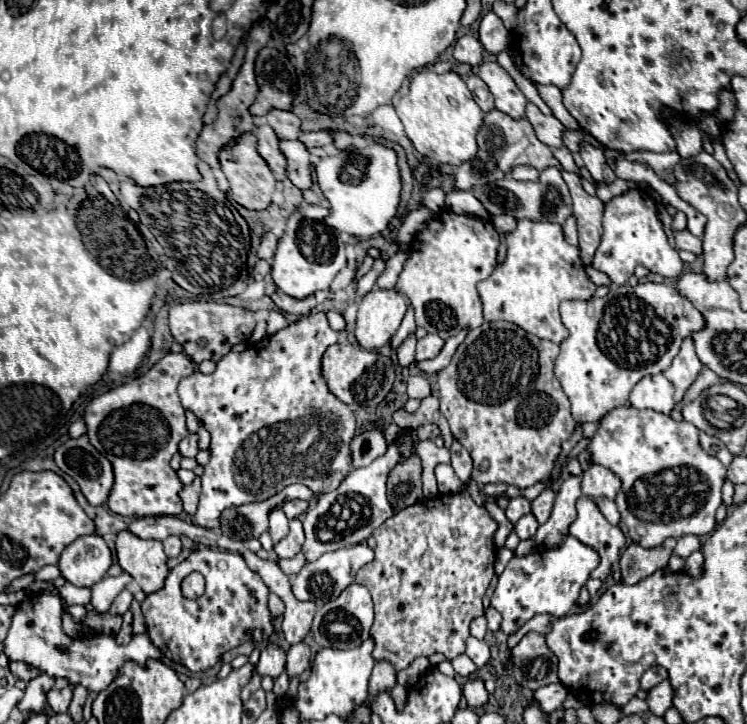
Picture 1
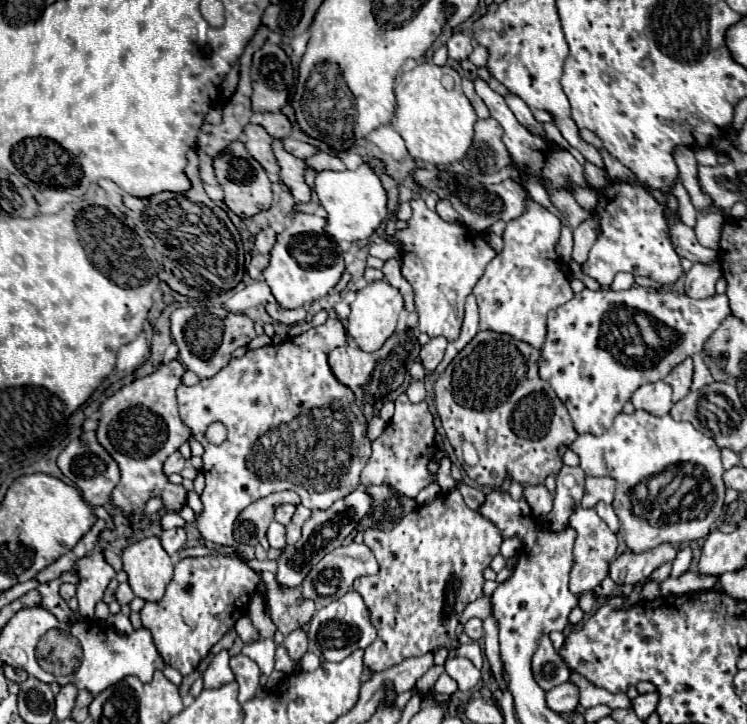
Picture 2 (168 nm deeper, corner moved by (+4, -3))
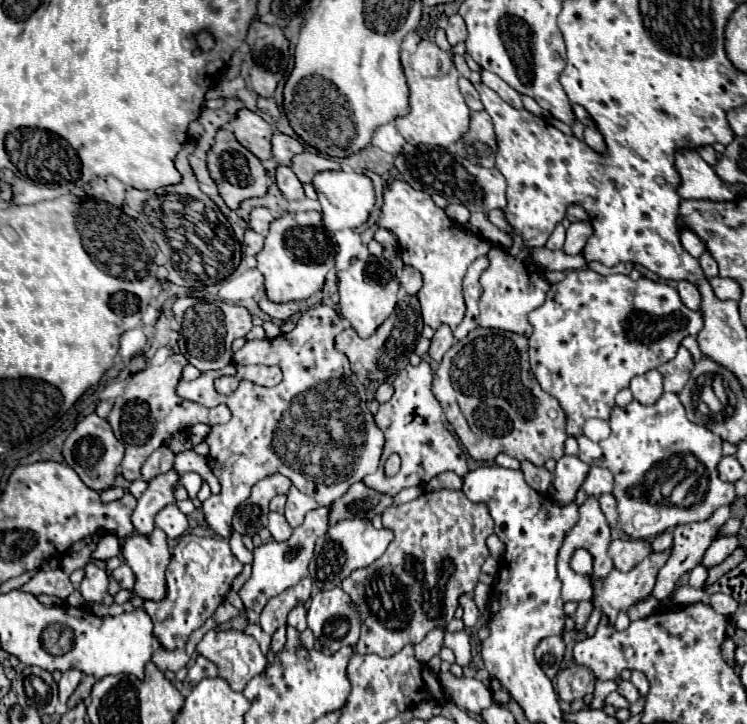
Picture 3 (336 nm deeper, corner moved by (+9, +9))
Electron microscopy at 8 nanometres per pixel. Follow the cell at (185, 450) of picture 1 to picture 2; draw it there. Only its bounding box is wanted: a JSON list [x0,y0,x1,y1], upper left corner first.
[163,452,185,476]

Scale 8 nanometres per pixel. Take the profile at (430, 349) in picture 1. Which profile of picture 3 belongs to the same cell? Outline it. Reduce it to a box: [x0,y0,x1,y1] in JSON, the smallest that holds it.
[428,324,454,362]

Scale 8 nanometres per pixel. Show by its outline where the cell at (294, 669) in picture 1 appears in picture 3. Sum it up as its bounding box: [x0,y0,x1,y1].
[288,606,306,632]

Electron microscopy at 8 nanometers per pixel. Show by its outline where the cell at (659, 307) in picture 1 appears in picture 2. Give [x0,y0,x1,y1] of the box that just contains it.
[539,288,731,436]

